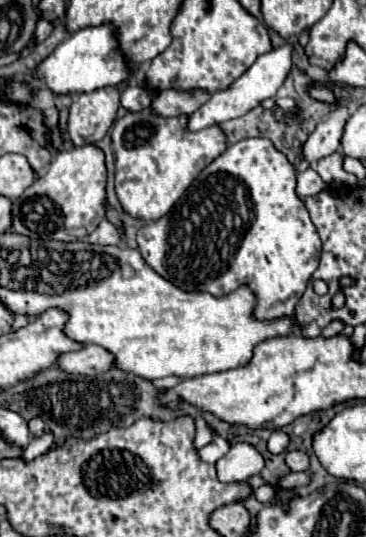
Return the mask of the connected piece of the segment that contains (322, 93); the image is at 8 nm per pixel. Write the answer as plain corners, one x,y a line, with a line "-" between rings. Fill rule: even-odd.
316,86
316,88
312,88
312,90
310,90
310,96
316,98
316,100
322,100
322,102
330,102
330,104
336,102
332,90
330,90
330,88
324,88
324,86

